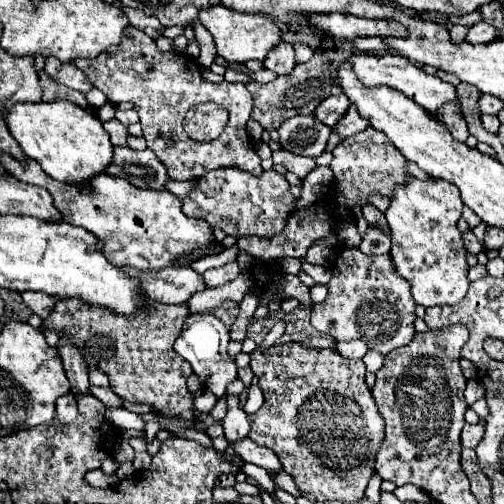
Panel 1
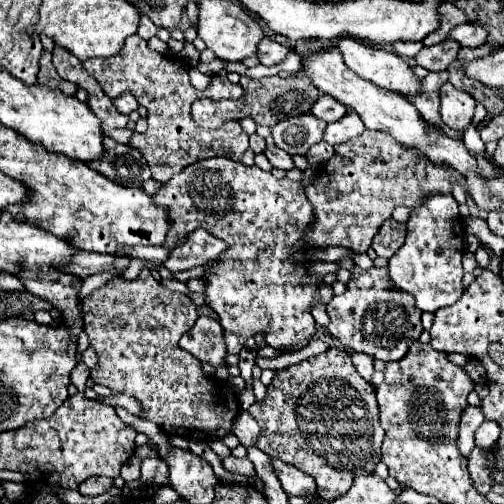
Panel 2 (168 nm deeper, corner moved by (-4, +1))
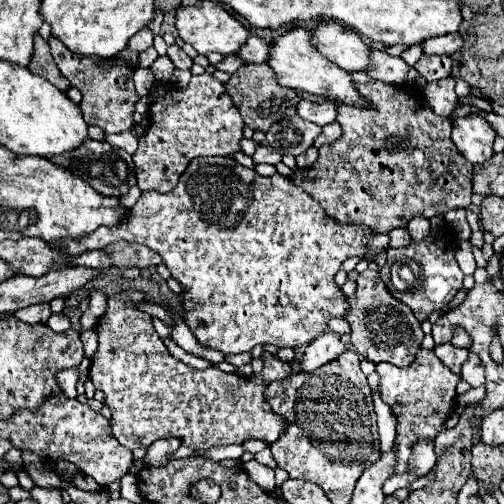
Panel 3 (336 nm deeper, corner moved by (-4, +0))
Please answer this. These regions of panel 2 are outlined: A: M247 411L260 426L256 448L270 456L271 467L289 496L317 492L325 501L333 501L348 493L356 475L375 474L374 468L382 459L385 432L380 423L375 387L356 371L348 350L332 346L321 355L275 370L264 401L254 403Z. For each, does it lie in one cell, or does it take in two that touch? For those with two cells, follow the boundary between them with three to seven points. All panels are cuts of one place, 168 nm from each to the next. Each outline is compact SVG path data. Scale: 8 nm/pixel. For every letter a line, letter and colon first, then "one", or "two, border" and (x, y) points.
A: two, border (271, 458), (276, 457), (294, 464), (307, 473), (314, 480), (317, 491)

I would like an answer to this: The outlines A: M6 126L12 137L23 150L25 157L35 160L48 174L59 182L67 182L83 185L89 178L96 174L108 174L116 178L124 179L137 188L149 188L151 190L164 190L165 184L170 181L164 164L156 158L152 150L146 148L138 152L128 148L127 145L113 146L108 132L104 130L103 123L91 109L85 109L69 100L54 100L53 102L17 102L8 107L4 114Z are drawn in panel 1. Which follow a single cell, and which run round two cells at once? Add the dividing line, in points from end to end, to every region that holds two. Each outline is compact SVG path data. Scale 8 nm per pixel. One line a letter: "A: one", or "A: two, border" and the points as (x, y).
A: two, border (113, 146), (111, 160), (104, 168), (105, 172)

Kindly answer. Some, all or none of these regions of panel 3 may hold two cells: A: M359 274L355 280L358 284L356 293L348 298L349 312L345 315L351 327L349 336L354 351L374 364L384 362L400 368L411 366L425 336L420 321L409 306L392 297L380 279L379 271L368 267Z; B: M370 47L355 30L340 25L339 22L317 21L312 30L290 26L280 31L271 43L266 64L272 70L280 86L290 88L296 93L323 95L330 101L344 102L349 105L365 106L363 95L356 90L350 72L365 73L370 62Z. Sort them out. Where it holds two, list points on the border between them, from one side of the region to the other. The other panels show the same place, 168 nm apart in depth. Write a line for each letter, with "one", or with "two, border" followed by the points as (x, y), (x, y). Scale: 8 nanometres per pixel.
A: one
B: two, border (310, 31), (310, 42), (325, 57), (345, 69), (348, 73)

